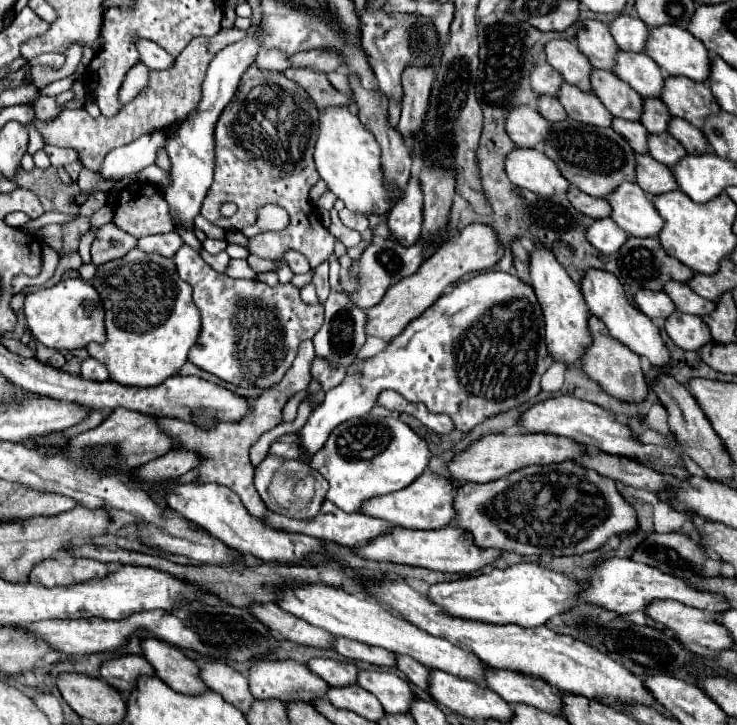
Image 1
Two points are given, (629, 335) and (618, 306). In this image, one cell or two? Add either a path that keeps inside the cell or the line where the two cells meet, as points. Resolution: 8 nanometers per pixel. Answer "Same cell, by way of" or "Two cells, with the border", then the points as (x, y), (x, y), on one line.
Same cell, by way of (621, 321)

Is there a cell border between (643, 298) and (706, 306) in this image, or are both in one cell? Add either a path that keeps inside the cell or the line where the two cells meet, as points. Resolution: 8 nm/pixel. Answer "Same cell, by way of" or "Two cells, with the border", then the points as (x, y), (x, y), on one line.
Two cells, with the border (663, 292), (666, 292), (668, 294), (668, 297), (672, 299), (674, 305), (676, 306), (676, 310)

